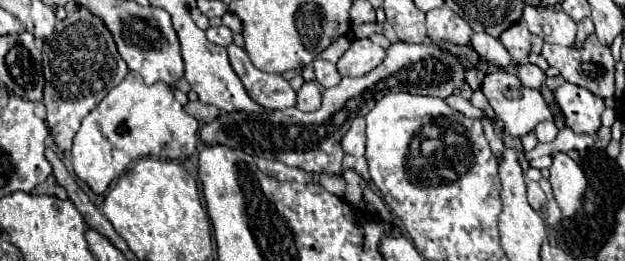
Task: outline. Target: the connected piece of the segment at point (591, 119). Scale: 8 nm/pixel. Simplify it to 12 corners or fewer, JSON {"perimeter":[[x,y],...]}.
{"perimeter":[[565,83],[555,99],[565,125],[575,133],[597,135],[603,99]]}

